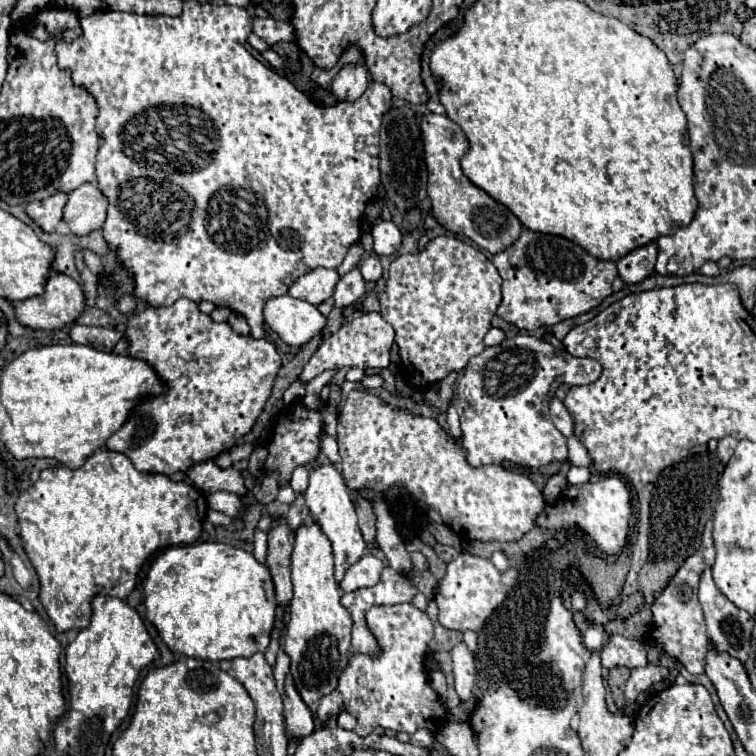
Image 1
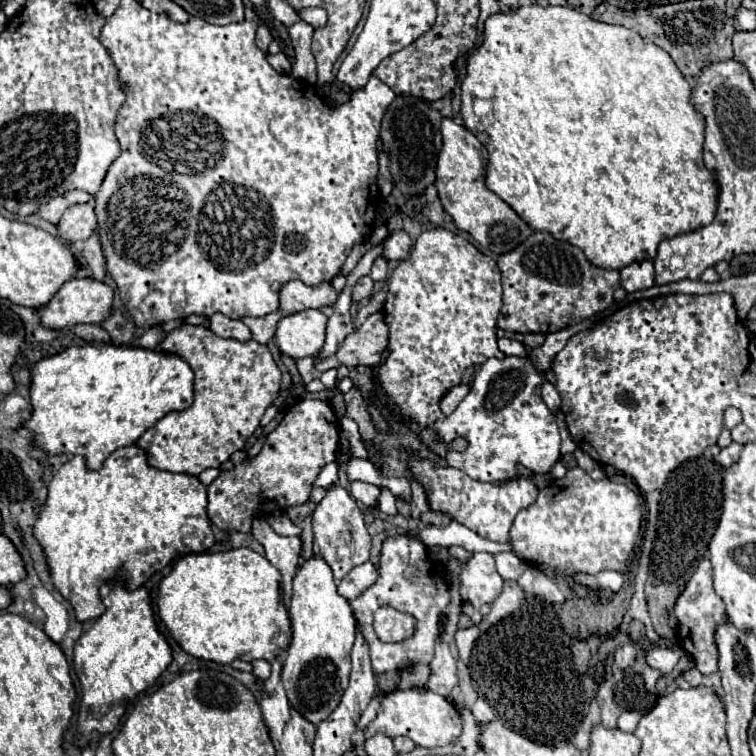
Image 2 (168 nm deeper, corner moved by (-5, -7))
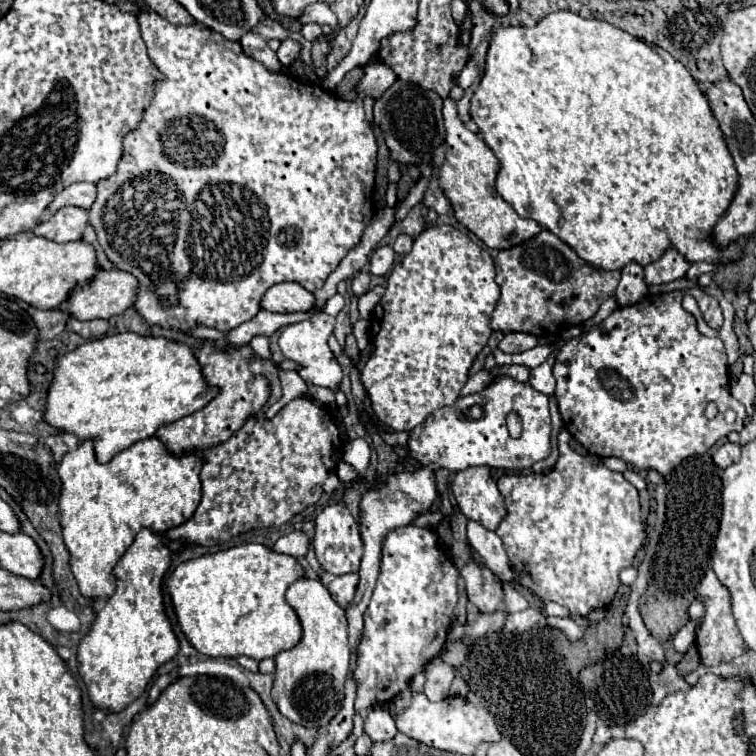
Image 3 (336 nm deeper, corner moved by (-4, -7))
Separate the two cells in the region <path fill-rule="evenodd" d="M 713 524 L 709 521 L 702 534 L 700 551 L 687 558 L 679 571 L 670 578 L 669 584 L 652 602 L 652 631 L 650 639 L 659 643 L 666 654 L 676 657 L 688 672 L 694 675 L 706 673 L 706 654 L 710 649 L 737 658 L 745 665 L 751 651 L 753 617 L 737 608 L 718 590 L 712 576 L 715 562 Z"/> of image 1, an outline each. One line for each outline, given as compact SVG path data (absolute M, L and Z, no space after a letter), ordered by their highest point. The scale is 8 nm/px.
M709 521L705 525L704 533L702 534L702 542L700 547L700 553L704 558L706 564L706 570L701 575L701 581L698 587L698 599L701 603L702 612L704 613L704 619L707 629L707 637L709 638L710 647L717 653L726 653L732 655L733 658L737 658L741 665L745 665L749 658L749 651L751 651L751 635L754 628L753 617L749 615L745 610L737 608L733 602L730 602L725 595L718 590L717 585L712 576L712 567L715 562L715 550L713 545L713 524Z
M700 551L687 558L679 571L670 578L669 584L652 602L652 631L650 639L659 643L666 654L676 657L688 672L694 675L706 673L706 654L709 653L710 642L707 637L706 623L701 603L698 599L698 587L706 564Z

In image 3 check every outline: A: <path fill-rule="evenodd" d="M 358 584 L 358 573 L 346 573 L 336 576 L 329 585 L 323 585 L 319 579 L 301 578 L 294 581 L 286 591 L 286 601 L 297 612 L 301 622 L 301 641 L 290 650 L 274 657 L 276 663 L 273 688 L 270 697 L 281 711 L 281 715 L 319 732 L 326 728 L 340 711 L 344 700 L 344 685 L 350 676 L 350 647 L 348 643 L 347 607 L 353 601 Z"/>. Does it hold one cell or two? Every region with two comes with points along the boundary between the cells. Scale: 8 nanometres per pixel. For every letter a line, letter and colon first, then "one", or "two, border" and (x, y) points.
A: two, border (326, 586), (330, 596), (345, 610)

